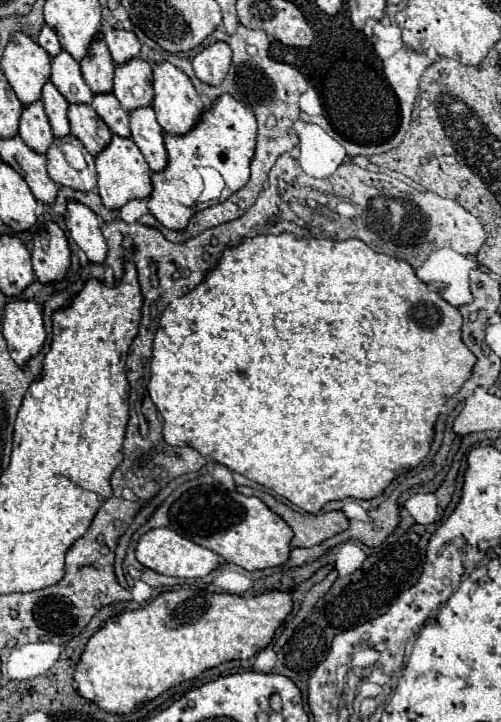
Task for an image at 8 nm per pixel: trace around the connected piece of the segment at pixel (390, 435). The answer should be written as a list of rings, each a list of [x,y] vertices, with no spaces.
[[[280,233],[280,235],[258,235],[258,237],[252,237],[252,239],[244,239],[238,247],[228,247],[224,253],[222,253],[222,259],[220,263],[206,275],[204,283],[200,283],[194,291],[190,291],[188,295],[172,301],[164,313],[162,313],[162,319],[160,319],[160,327],[154,335],[154,355],[152,355],[152,361],[150,361],[150,371],[152,371],[152,379],[148,383],[148,393],[154,401],[154,405],[158,407],[158,411],[162,413],[164,417],[164,441],[168,445],[188,445],[196,451],[200,451],[202,455],[210,455],[216,463],[222,463],[226,465],[230,471],[236,471],[252,481],[256,481],[258,485],[264,485],[272,491],[276,491],[278,495],[286,497],[290,503],[298,505],[300,509],[304,511],[320,511],[326,503],[330,501],[338,501],[338,499],[348,499],[348,497],[354,497],[354,499],[374,499],[378,495],[384,493],[384,489],[396,479],[398,473],[402,471],[408,471],[408,469],[414,469],[422,463],[422,459],[428,455],[430,451],[430,443],[434,439],[434,425],[438,421],[438,415],[440,415],[440,409],[444,407],[444,403],[448,401],[448,395],[454,395],[460,391],[460,387],[470,379],[472,375],[472,367],[476,363],[476,355],[464,345],[462,341],[462,315],[456,307],[452,307],[450,303],[446,303],[438,293],[430,291],[426,283],[422,283],[412,265],[408,265],[406,261],[400,261],[400,259],[394,259],[394,257],[388,257],[388,255],[382,255],[382,253],[376,253],[372,251],[368,245],[364,245],[364,241],[358,241],[358,239],[346,239],[346,241],[332,241],[332,239],[316,239],[316,237],[310,237],[310,239],[300,239],[292,233]]]

